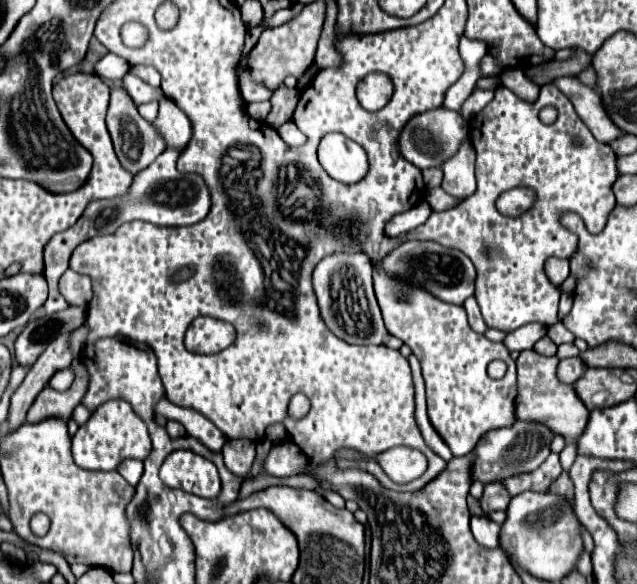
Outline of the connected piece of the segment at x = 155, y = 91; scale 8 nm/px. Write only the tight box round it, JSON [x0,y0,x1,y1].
[124,74,162,104]

